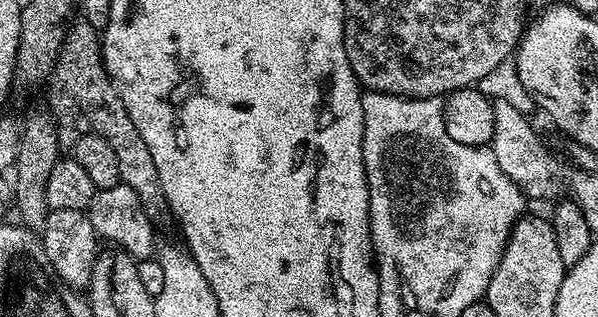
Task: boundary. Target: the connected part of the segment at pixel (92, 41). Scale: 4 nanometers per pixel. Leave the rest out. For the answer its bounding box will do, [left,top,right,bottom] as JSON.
[48,22,164,214]

